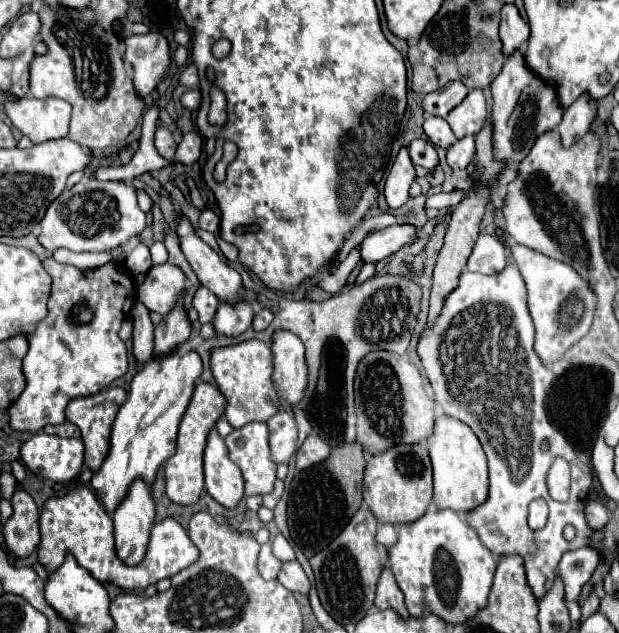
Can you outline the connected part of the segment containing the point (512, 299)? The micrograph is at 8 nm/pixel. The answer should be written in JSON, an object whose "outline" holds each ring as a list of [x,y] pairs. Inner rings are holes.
{"outline":[[[506,247],[506,253],[506,269],[498,275],[462,273],[460,285],[446,297],[436,325],[424,329],[418,341],[418,355],[444,413],[466,423],[480,439],[488,457],[488,499],[466,513],[464,519],[494,555],[518,553],[524,559],[526,581],[540,601],[550,591],[550,585],[554,585],[554,577],[558,577],[562,555],[590,545],[594,531],[586,523],[584,507],[592,485],[592,471],[586,463],[578,461],[570,441],[548,421],[546,395],[554,375],[532,349],[534,325],[526,307],[526,287],[510,257],[510,247]],[[556,457],[564,457],[572,467],[568,503],[550,499],[546,489],[546,473]],[[534,499],[544,499],[550,507],[548,523],[540,531],[528,527],[528,505]],[[564,525],[576,527],[574,541],[562,537]]]}

